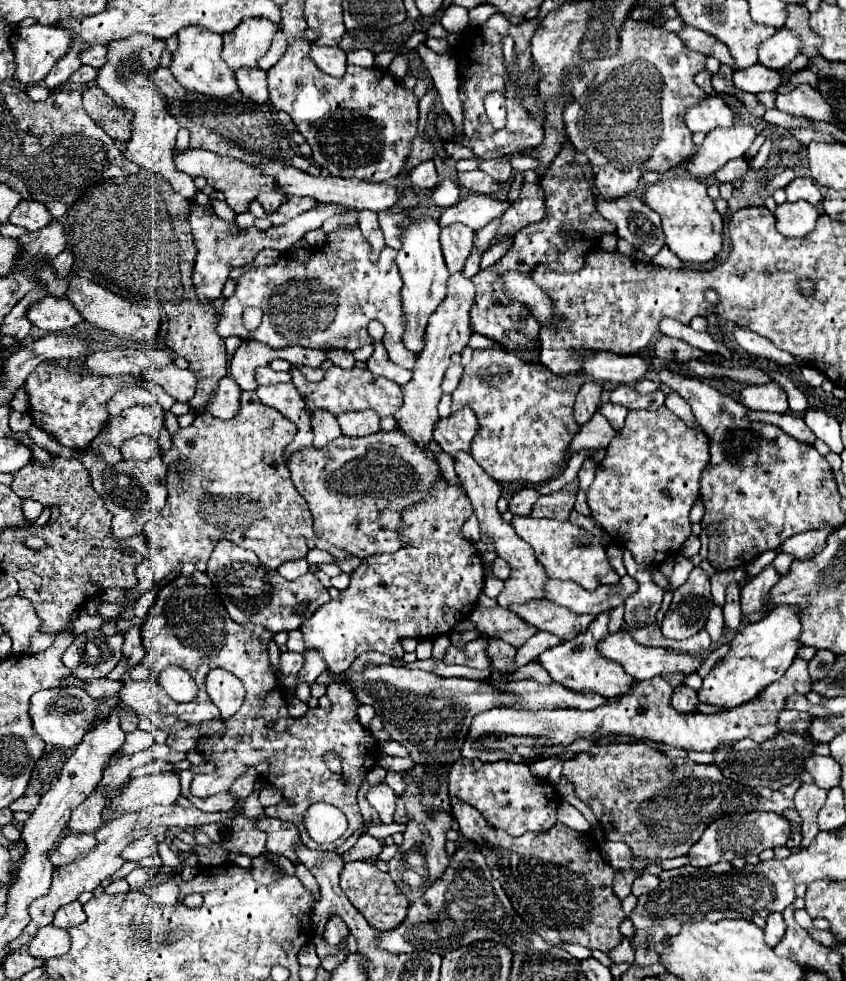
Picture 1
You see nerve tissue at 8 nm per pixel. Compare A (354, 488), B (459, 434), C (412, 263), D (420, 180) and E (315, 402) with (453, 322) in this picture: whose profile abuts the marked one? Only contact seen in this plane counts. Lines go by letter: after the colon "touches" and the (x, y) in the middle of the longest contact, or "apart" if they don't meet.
A: touches (411, 438)
B: touches (433, 428)
C: touches (432, 313)
D: apart
E: touches (402, 401)

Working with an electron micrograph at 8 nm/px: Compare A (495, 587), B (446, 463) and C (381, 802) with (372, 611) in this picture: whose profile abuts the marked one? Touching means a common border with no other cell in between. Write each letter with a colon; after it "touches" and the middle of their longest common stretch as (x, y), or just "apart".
A: touches (484, 582)
B: touches (450, 484)
C: apart

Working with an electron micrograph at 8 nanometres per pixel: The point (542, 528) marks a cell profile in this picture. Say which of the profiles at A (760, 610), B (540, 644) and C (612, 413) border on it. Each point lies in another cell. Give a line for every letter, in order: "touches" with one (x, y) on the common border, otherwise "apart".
A: apart
B: apart
C: apart

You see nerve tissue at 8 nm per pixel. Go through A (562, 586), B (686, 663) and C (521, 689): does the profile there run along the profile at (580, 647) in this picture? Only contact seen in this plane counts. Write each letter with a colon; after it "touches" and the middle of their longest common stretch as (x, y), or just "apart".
A: touches (601, 612)
B: touches (613, 659)
C: touches (584, 691)

